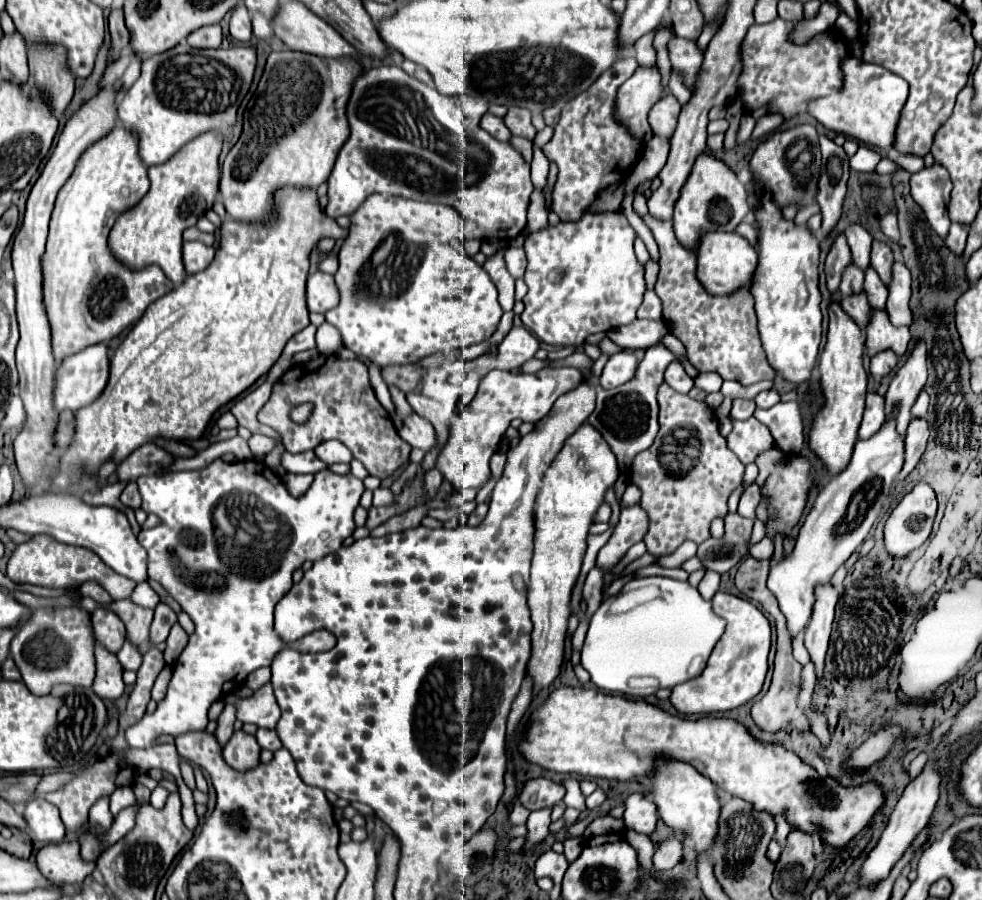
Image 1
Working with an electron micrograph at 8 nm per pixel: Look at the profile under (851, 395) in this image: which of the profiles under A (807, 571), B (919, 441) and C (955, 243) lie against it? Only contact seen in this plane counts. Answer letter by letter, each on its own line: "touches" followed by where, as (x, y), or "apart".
A: touches (848, 460)
B: apart
C: apart

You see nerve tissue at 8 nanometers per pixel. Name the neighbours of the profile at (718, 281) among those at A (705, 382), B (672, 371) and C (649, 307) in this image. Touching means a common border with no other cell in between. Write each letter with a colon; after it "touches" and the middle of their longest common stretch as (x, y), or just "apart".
A: apart
B: apart
C: apart

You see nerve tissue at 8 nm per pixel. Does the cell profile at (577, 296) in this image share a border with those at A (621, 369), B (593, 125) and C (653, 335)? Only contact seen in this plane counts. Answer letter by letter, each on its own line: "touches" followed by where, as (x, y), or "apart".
A: apart
B: touches (573, 221)
C: touches (621, 325)

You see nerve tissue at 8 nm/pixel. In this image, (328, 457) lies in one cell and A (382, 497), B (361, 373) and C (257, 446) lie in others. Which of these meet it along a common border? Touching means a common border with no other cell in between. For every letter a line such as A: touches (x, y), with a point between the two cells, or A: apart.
A: apart
B: touches (338, 441)
C: apart

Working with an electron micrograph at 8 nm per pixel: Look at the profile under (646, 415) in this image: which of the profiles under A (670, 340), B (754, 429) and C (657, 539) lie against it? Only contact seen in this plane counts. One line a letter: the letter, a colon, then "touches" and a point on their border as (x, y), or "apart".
A: touches (667, 348)
B: apart
C: touches (657, 431)

